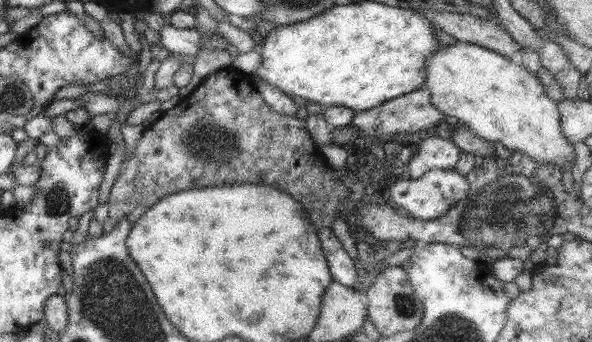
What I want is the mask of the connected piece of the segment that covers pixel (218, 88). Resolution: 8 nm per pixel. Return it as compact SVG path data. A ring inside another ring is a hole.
M227 68L214 70L211 74L204 76L189 94L180 98L174 108L161 113L155 121L150 122L149 127L143 129L142 135L140 136L138 143L134 146L132 155L130 155L130 159L126 159L126 154L124 154L124 158L121 160L118 177L116 177L116 180L111 186L107 204L105 206L107 211L106 219L110 220L110 223L115 225L122 217L127 215L130 210L136 208L136 206L145 206L145 208L148 208L155 202L158 202L160 198L168 196L168 194L174 194L174 192L180 192L180 190L190 190L190 188L224 186L224 184L234 184L234 182L236 182L236 184L240 184L240 182L248 182L248 184L266 184L266 186L274 186L274 188L278 188L278 190L288 193L294 200L304 206L304 210L308 212L310 220L312 220L314 226L318 226L318 228L331 228L335 217L341 218L341 216L352 216L348 214L347 210L350 201L349 183L343 182L332 174L331 167L327 164L319 149L315 148L315 144L306 132L305 122L295 116L282 115L272 111L272 109L270 109L270 107L262 100L260 94L255 90L255 87L251 84L248 76ZM338 204L341 205L341 208L337 211L336 206Z

